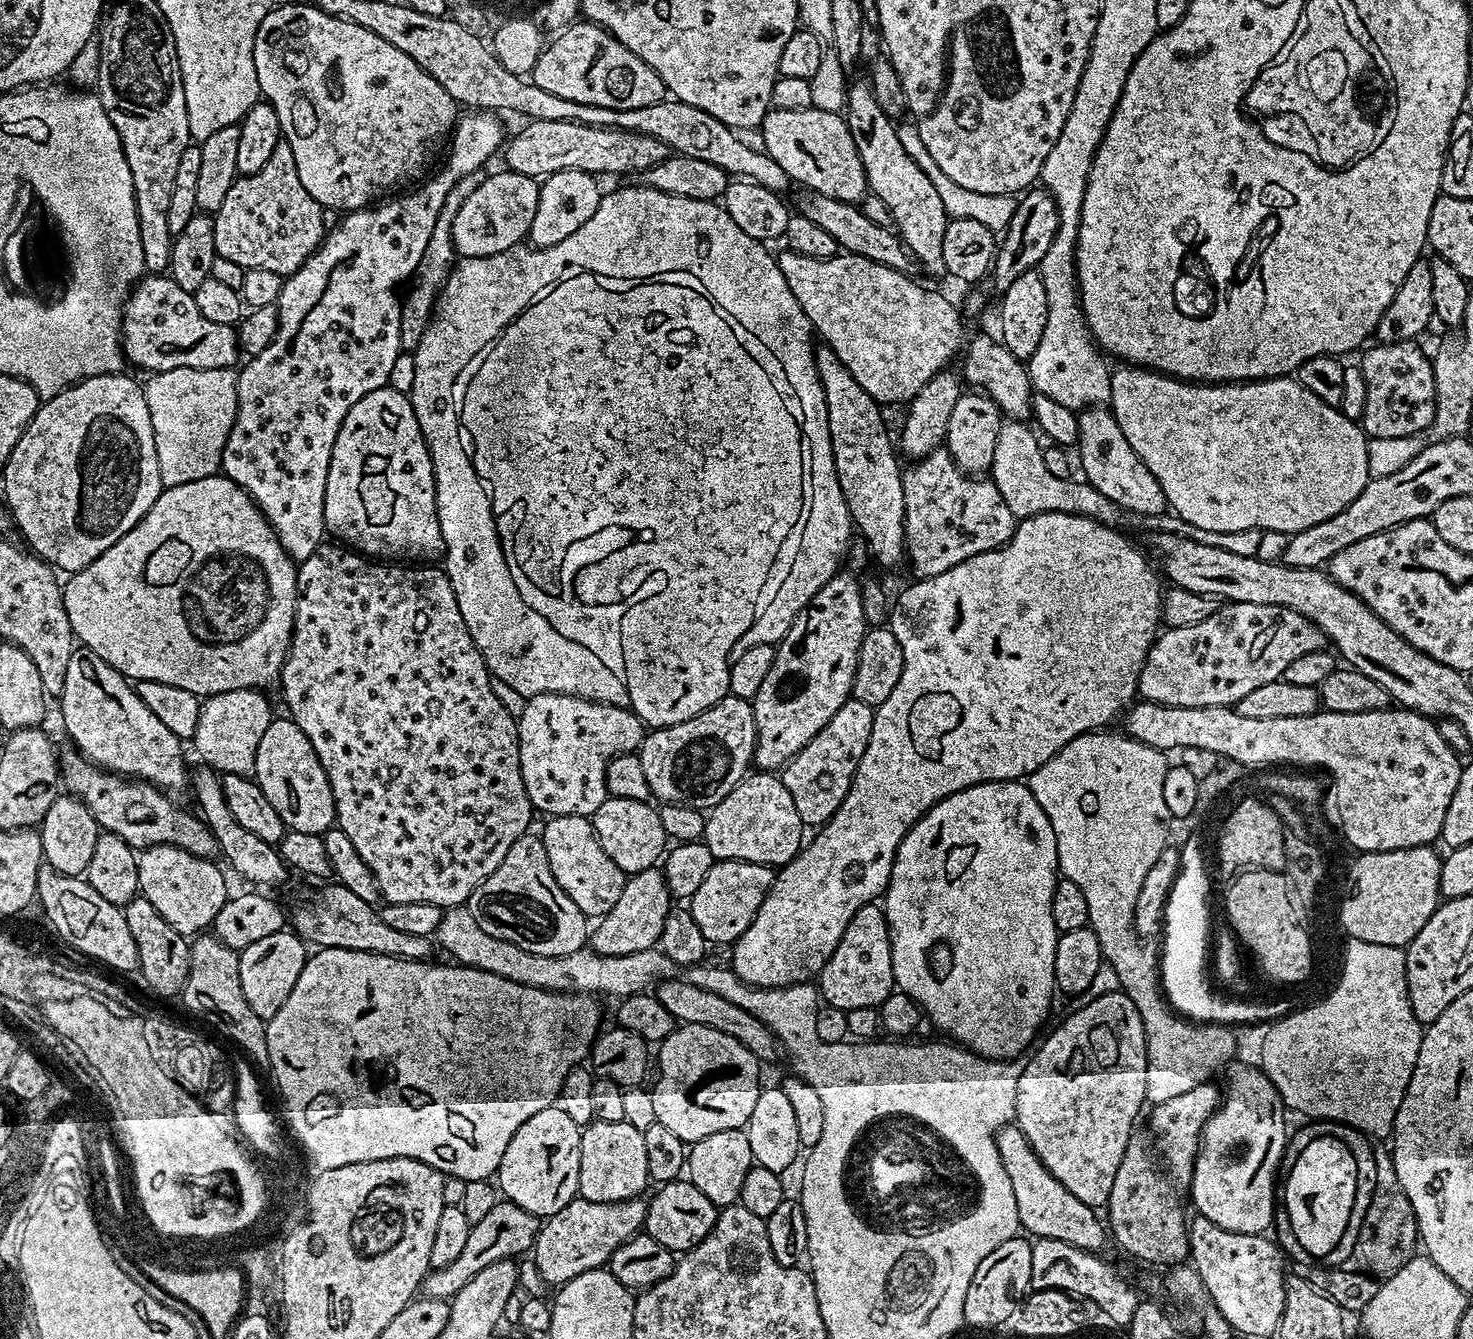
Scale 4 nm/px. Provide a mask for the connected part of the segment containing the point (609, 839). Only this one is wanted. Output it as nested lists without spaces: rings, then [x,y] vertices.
[[[609,795],[590,818],[602,850],[606,850],[608,857],[626,874],[651,868],[665,855],[666,837],[662,830],[662,818],[659,811],[651,806],[649,801]]]

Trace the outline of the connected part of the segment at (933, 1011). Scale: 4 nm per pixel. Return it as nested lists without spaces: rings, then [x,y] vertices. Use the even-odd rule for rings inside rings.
[[[988,780],[985,784],[975,784],[966,790],[939,800],[921,820],[909,830],[906,838],[896,851],[892,863],[892,873],[888,890],[882,897],[884,917],[890,934],[890,950],[896,988],[912,999],[921,1013],[940,1032],[945,1032],[949,1041],[968,1049],[986,1060],[1014,1060],[1020,1051],[1037,1039],[1036,1031],[1044,1024],[1048,1016],[1048,1007],[1052,1004],[1052,992],[1057,991],[1054,974],[1054,950],[1057,931],[1054,917],[1050,914],[1050,898],[1054,898],[1054,886],[1058,879],[1058,842],[1054,838],[1054,826],[1046,818],[1046,810],[1038,806],[1034,794],[1027,783],[1020,780]]]

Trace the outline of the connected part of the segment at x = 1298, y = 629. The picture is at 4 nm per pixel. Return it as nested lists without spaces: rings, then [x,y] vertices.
[[[1228,602],[1198,626],[1161,631],[1146,654],[1138,692],[1147,703],[1175,708],[1235,706],[1250,690],[1281,679],[1294,658],[1319,652],[1325,644],[1320,627],[1294,610]]]

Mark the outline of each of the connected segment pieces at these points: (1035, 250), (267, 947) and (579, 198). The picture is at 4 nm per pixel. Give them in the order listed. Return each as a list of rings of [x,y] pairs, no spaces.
[[[1033,186],[1016,201],[1014,218],[1010,218],[1010,226],[1003,232],[996,250],[996,259],[990,269],[990,281],[1003,294],[1010,290],[1010,285],[1018,278],[1018,274],[1033,271],[1042,262],[1046,250],[1050,250],[1050,242],[1054,242],[1054,234],[1058,234],[1058,206],[1054,198],[1042,186]]]
[[[292,930],[269,934],[267,938],[261,938],[244,948],[238,966],[242,994],[246,994],[246,1002],[250,1002],[250,1010],[254,1010],[258,1018],[267,1021],[282,1010],[282,1002],[290,998],[290,990],[294,990],[294,982],[298,982],[298,974],[302,974],[302,966],[308,961],[309,955],[305,941]]]
[[[558,170],[552,176],[543,177],[538,194],[538,210],[534,210],[534,222],[526,237],[527,243],[534,248],[558,246],[565,238],[570,238],[578,226],[586,226],[598,210],[602,189],[595,175],[582,170]]]

